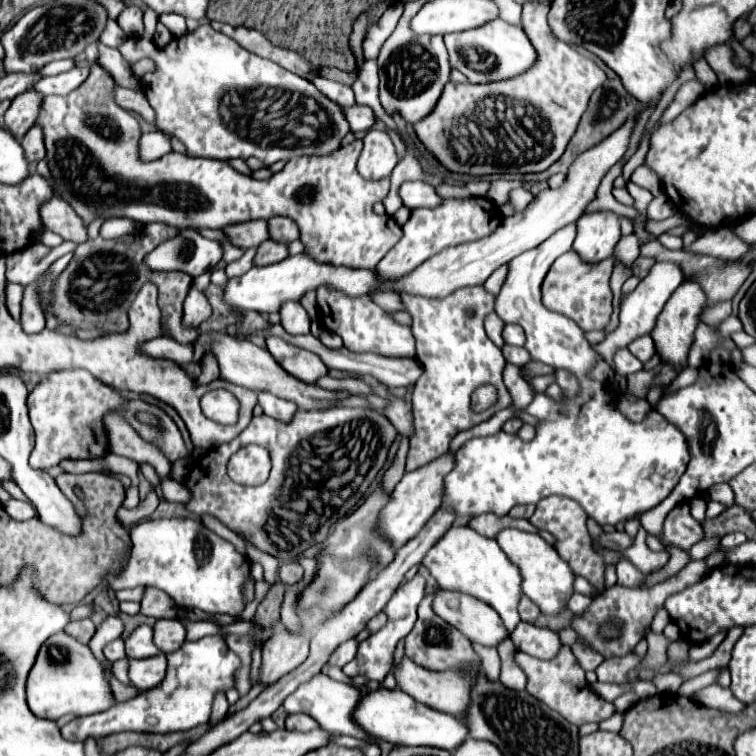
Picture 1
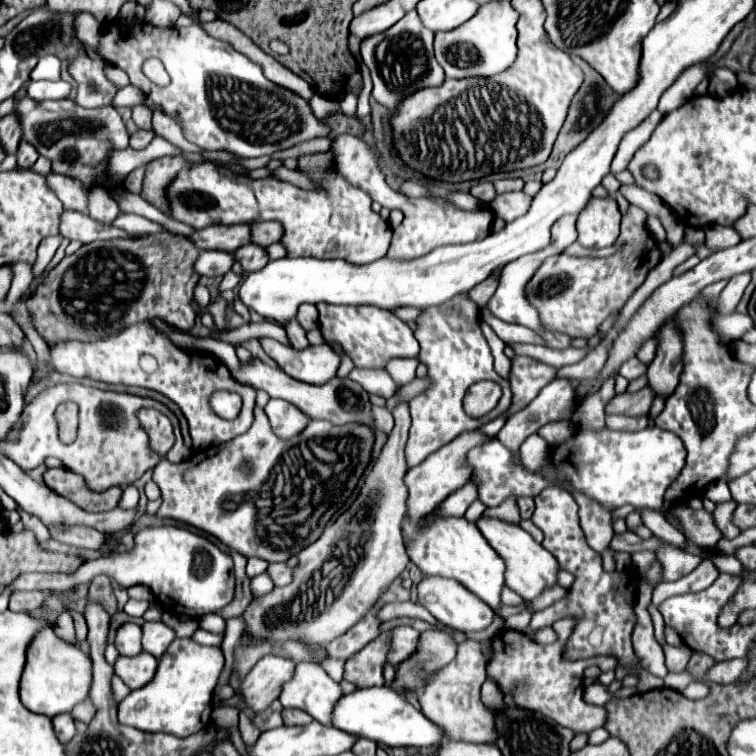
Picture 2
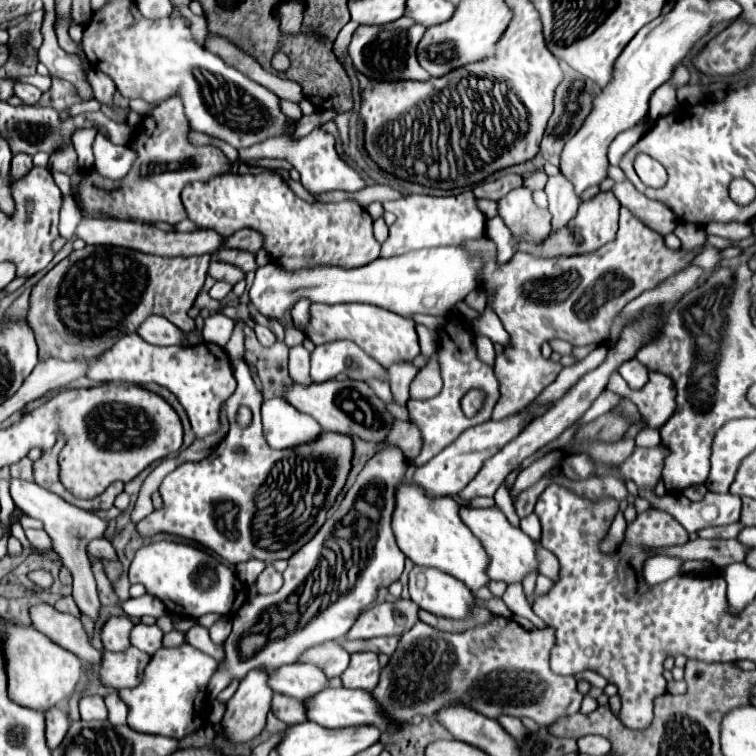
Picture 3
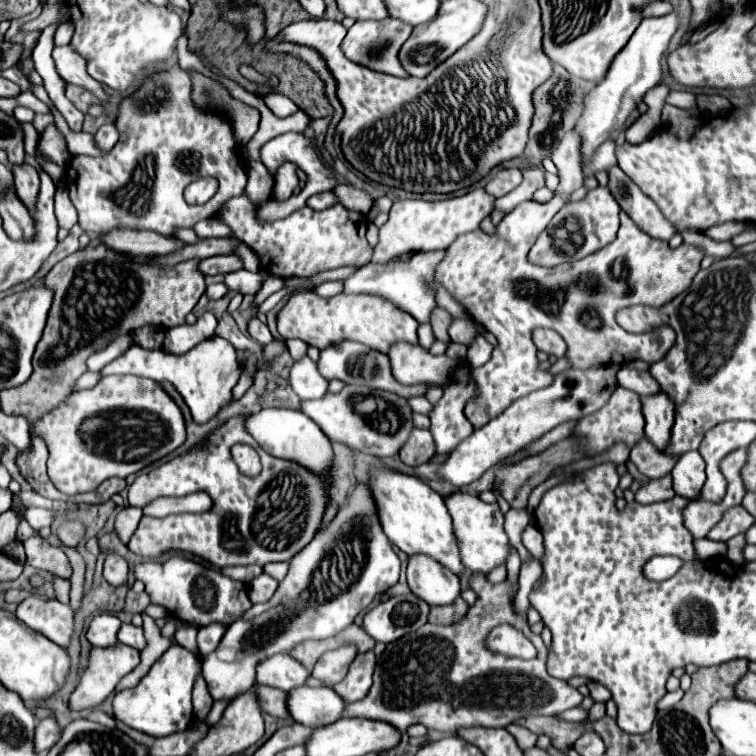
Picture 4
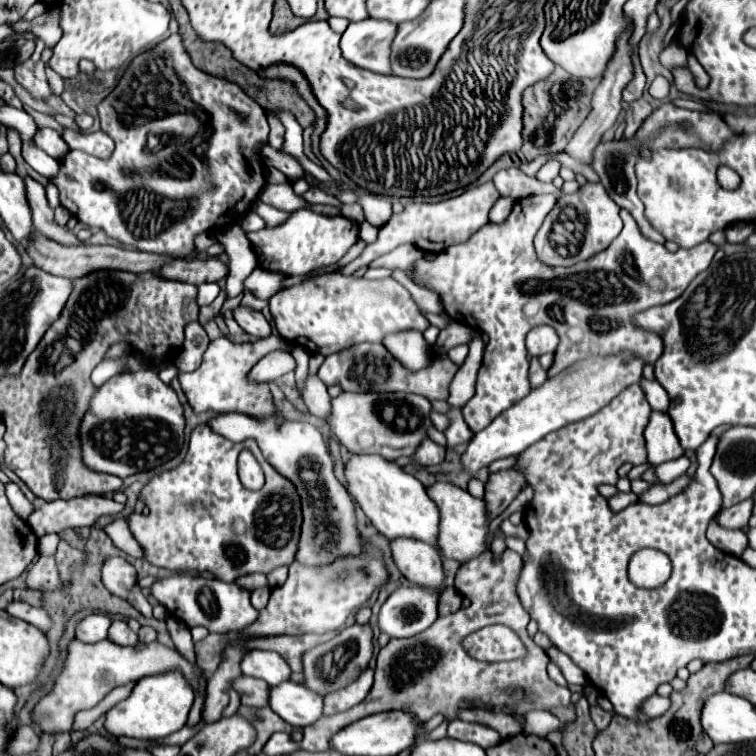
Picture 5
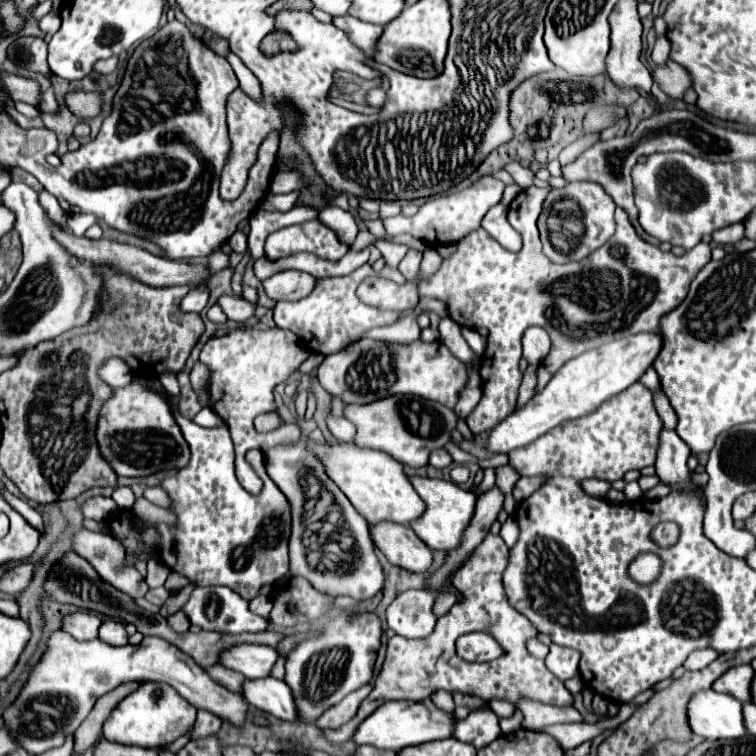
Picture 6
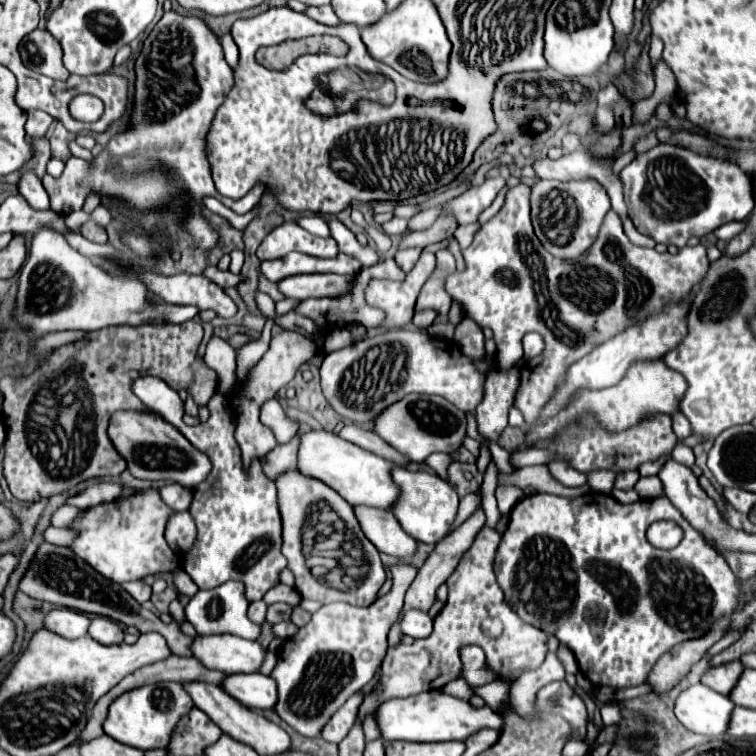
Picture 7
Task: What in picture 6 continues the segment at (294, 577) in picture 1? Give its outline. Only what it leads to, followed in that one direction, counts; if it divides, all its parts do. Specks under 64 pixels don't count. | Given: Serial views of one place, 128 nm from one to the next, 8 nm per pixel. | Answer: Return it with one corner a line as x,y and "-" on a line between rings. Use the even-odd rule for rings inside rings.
256,596
254,600
250,600
250,608
252,608
252,612
268,618
268,614
272,610
272,602
268,596

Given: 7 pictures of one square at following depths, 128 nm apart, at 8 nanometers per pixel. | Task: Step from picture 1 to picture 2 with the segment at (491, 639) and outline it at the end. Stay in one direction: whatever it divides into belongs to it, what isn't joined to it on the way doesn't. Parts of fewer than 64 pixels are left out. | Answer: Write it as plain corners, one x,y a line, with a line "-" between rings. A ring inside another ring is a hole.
424,576
424,580
418,584
418,600
420,604
444,626
460,630
460,632
482,632
486,630
494,620
494,610
488,608
478,596
472,596
466,588
460,588
454,580
444,580
440,576

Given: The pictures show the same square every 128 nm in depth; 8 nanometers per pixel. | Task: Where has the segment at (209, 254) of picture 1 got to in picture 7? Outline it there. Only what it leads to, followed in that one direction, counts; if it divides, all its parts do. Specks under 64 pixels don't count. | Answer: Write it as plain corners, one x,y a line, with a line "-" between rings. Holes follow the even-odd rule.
296,274
278,282
278,290
286,298
304,300
304,298
320,298
320,296
338,296
348,290
352,284
352,276
338,274

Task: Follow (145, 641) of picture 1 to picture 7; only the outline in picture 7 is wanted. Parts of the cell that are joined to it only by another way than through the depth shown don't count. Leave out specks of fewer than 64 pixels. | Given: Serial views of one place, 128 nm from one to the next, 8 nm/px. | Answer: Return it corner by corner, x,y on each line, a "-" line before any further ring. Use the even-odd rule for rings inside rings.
54,608
46,616
46,628
64,638
88,636
88,626
90,626
90,616
70,608

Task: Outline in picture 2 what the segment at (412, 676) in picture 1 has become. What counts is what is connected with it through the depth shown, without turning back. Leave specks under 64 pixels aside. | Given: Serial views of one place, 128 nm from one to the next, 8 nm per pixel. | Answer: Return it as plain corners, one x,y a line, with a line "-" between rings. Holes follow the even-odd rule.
466,640
458,644
456,658
440,668
438,672
430,674
426,680
418,702
432,722
440,724
444,730
448,730
450,738
464,740
464,742
494,742
492,736
492,714
480,700
480,688
486,680
486,662
480,652
480,644
474,640

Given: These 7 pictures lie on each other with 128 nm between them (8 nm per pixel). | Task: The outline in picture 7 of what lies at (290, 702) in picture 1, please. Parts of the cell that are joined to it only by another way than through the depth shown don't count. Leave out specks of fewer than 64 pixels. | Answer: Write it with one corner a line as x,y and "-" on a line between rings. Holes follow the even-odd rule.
198,636
192,652
198,660
204,660
208,668
228,674
260,672
266,658
264,646
238,636

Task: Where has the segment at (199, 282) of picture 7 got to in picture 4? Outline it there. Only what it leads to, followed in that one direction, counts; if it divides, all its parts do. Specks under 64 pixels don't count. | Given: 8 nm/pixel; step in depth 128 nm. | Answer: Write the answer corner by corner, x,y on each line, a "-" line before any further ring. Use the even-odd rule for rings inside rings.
252,318
252,320
250,320
250,324
248,324
248,332
250,332
260,344
264,344
264,346
272,342
272,334
270,334
268,326
262,324
258,318

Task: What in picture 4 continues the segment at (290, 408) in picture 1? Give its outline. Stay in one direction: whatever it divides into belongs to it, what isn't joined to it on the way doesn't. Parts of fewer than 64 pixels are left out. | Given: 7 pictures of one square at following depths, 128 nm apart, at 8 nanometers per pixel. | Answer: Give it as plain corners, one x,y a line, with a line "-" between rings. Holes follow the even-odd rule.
264,408
258,414
248,416
246,420
248,432
256,438
256,442
272,456
286,458
286,460
296,460
298,464
304,464
316,472
326,472
332,462
332,444
326,438
326,434
318,428
318,424
302,414
300,410
290,410
290,408

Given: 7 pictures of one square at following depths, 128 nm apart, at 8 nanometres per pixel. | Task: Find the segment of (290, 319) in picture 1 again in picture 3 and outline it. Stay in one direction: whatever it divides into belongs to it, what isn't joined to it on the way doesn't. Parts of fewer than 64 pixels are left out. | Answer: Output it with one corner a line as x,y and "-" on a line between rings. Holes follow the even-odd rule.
298,344
290,348
290,378
298,384
312,384
308,380
308,364
310,364
310,352

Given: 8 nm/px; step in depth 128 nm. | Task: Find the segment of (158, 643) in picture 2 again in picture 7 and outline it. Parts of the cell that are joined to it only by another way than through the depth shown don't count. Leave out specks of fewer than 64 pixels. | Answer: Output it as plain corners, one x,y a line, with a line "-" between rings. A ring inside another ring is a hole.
92,616
92,624
88,628
90,638
94,638
100,644
120,644
124,640
124,632
118,622
108,620
106,616

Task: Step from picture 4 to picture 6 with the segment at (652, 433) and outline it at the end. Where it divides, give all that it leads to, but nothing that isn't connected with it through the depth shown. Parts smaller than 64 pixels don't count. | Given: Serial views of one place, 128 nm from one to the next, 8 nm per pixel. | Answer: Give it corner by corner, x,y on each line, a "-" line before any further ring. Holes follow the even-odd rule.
662,428
660,442
658,442
658,458
656,458
656,474
662,482
672,484
674,490
680,488
692,488
690,482
690,470
686,466
686,460
692,452
688,452
688,444
676,436
674,430

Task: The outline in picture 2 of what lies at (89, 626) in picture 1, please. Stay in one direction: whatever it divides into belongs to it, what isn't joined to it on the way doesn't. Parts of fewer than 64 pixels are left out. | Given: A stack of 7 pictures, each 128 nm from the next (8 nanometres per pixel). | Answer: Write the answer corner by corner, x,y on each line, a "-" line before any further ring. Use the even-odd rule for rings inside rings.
72,610
72,616
74,616
74,622
76,622
76,640
78,640
78,644
80,644
80,642
84,642
84,640
86,640
86,634
88,634
86,618
84,618
82,614
74,612
74,610

